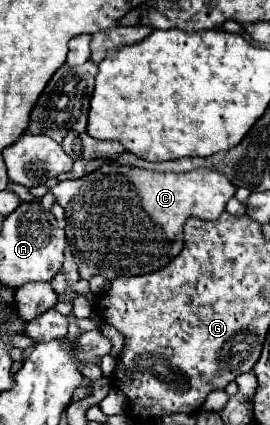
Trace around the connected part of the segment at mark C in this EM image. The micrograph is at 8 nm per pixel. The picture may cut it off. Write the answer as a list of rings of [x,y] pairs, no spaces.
[[[104,165],[100,167],[98,171],[90,173],[88,177],[82,177],[82,179],[74,179],[74,181],[62,181],[58,183],[52,193],[56,195],[56,203],[64,209],[66,213],[66,239],[68,239],[68,245],[72,249],[72,255],[74,255],[74,261],[78,263],[78,273],[80,273],[80,279],[90,279],[94,275],[102,275],[106,279],[116,279],[116,277],[122,277],[122,275],[144,275],[144,273],[152,273],[152,271],[158,271],[162,267],[166,267],[180,251],[182,251],[182,225],[186,223],[188,217],[198,217],[198,219],[206,219],[206,221],[214,221],[220,217],[220,213],[226,209],[226,203],[230,197],[234,197],[236,193],[236,187],[222,175],[222,173],[214,173],[212,169],[194,169],[194,171],[188,171],[188,173],[156,173],[156,171],[148,171],[148,169],[134,169],[134,167],[120,167],[120,165]]]

